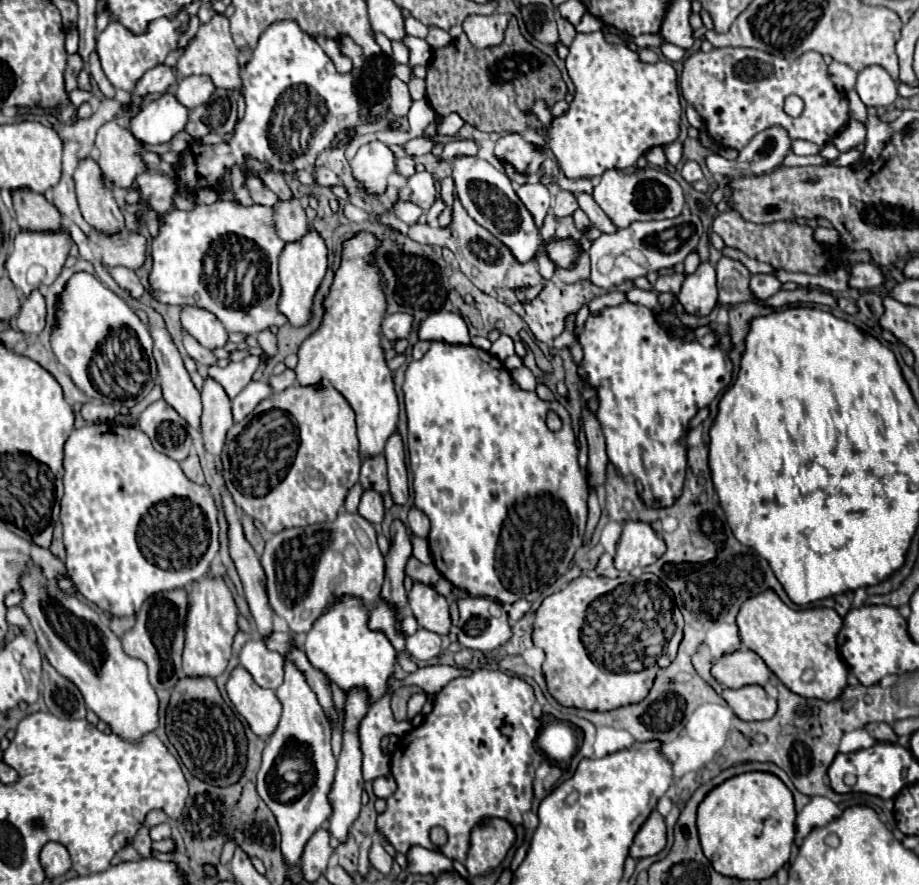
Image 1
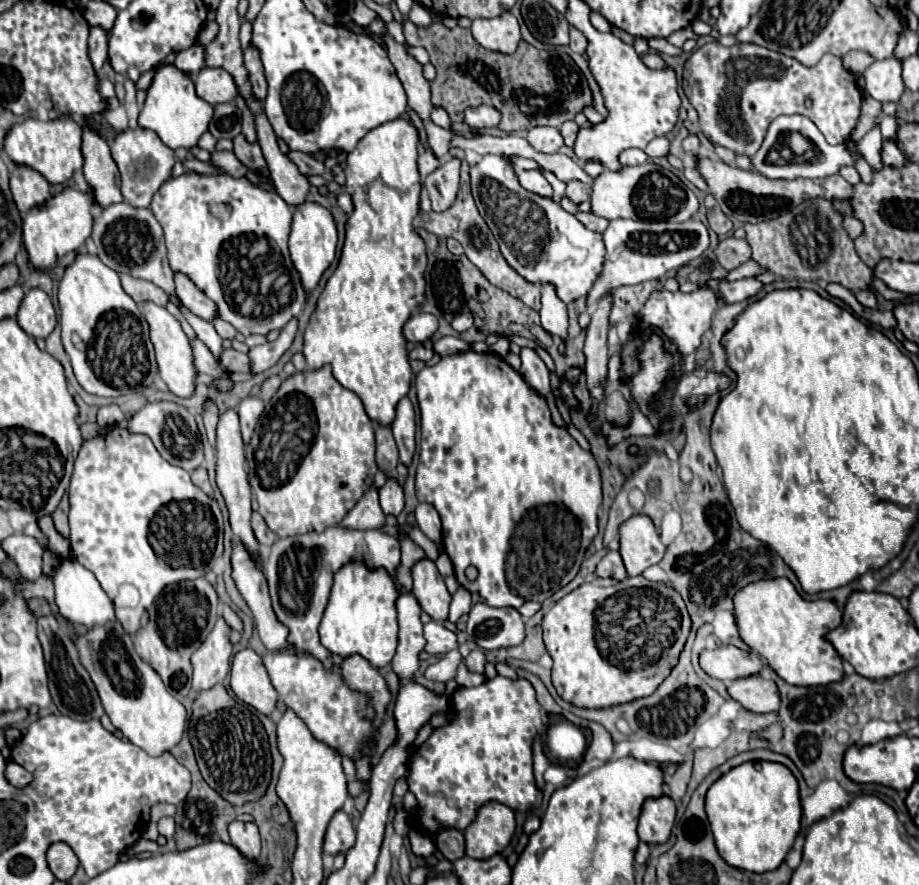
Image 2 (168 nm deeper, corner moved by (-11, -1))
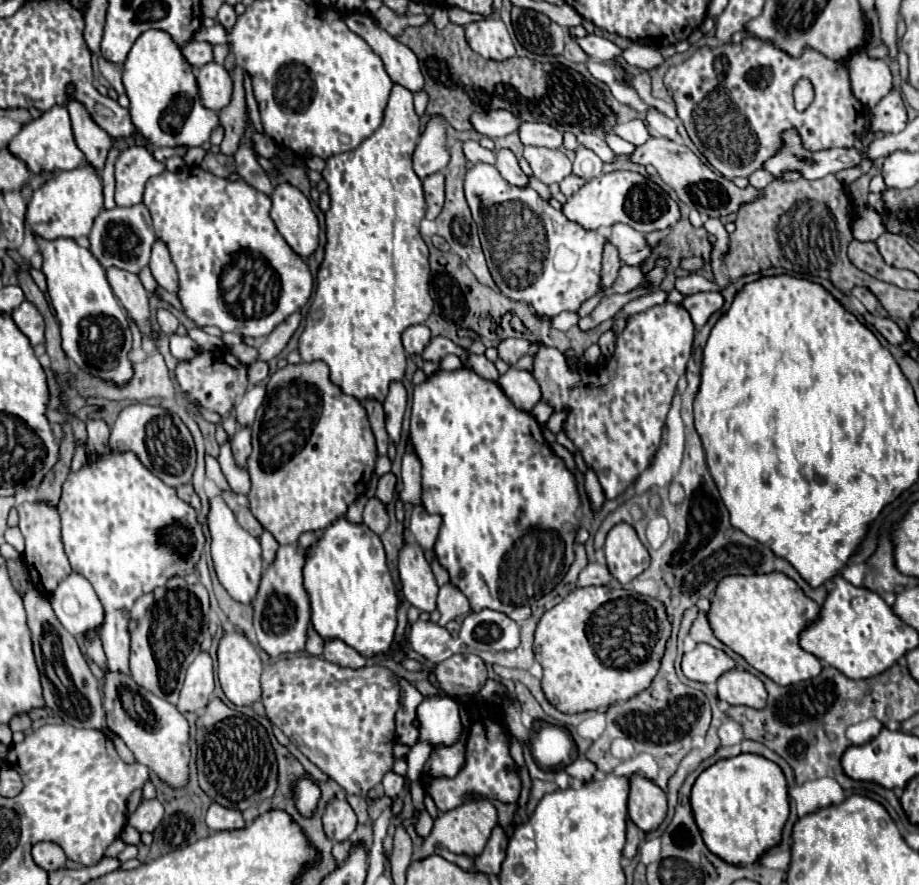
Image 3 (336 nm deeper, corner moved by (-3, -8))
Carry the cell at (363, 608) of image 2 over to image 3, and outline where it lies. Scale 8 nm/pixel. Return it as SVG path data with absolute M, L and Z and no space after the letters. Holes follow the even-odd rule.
M345 517L325 527L305 555L303 587L311 603L311 623L323 639L339 637L363 657L389 651L397 627L399 599L383 543L369 527L351 523Z

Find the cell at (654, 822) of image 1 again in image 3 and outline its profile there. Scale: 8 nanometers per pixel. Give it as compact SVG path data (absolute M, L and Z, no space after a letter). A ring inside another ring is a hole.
M641 775L629 777L629 801L627 813L631 821L645 833L659 827L667 813L667 797L659 785Z

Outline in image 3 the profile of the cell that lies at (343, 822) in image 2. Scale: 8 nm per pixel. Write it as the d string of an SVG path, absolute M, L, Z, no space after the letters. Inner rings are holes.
M335 797L327 803L323 813L323 827L331 841L345 841L357 827L357 817L345 797Z

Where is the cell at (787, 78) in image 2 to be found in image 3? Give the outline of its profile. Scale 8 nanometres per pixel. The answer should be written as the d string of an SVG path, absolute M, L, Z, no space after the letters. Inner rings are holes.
M747 37L739 43L723 43L717 47L701 47L687 61L671 67L665 75L665 87L671 93L677 115L681 117L691 141L705 155L705 159L727 179L749 177L753 171L761 169L779 147L783 147L783 131L795 129L801 135L803 147L807 151L825 151L837 147L853 147L859 137L869 131L869 121L865 117L865 107L855 99L849 87L849 73L845 63L827 59L819 51L803 51L799 59L779 51L773 43L763 39ZM799 79L809 79L815 91L813 103L799 113L793 105L793 87Z

